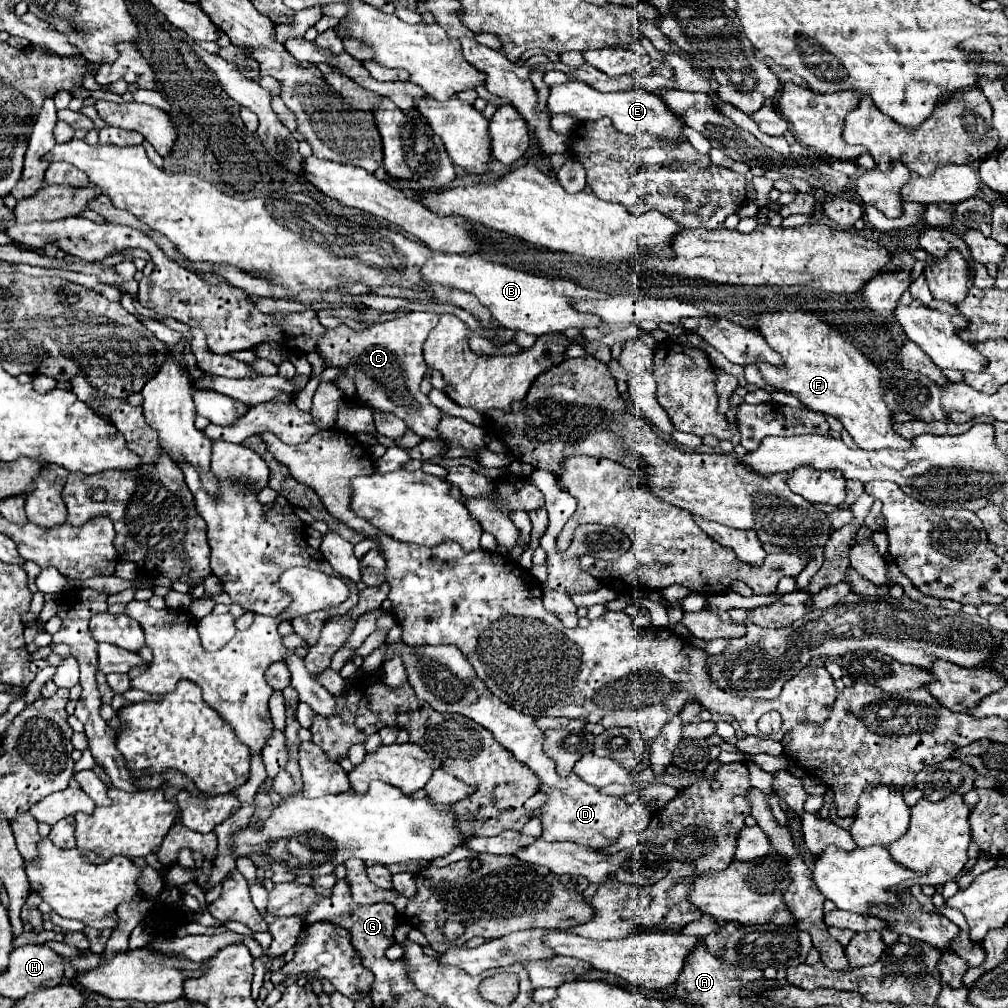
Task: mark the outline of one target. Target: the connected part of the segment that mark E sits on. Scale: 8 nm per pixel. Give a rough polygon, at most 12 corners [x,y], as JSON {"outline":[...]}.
{"outline":[[551,87],[551,115],[609,117],[629,135],[679,141],[681,121],[643,89]]}

